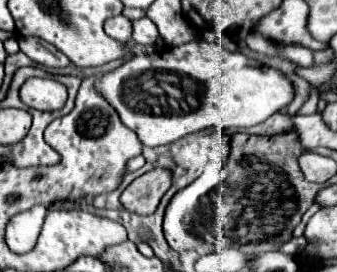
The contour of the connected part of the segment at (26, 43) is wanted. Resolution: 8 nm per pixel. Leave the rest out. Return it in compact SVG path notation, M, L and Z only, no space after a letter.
M19 38L19 46L21 52L25 52L33 62L47 66L47 68L65 68L69 66L69 58L65 58L65 54L61 54L53 44L41 40L41 38Z

